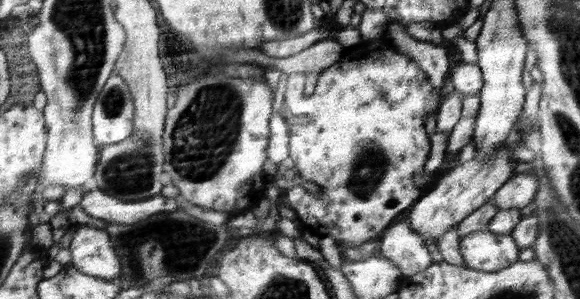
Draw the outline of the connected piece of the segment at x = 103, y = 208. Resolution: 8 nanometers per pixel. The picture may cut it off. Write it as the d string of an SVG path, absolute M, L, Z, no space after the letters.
M102 188L89 191L82 200L81 206L92 217L100 218L108 223L134 224L151 215L163 211L178 211L180 203L177 198L168 198L163 194L140 201L118 199Z

